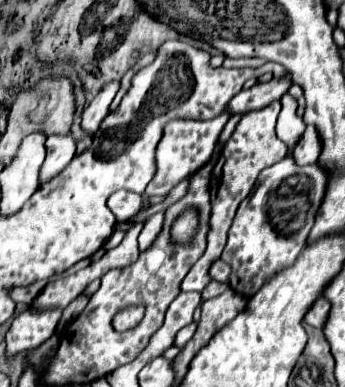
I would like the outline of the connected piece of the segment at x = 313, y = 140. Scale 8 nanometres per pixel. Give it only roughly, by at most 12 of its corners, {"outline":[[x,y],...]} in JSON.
{"outline":[[307,126],[293,158],[299,166],[317,162],[321,154],[319,134]]}

